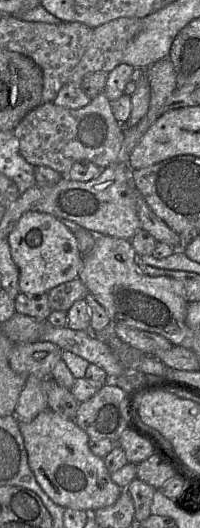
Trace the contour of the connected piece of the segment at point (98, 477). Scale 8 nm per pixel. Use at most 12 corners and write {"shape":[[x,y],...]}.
{"shape":[[46,409],[20,423],[28,464],[58,505],[92,511],[122,488],[89,436]]}

